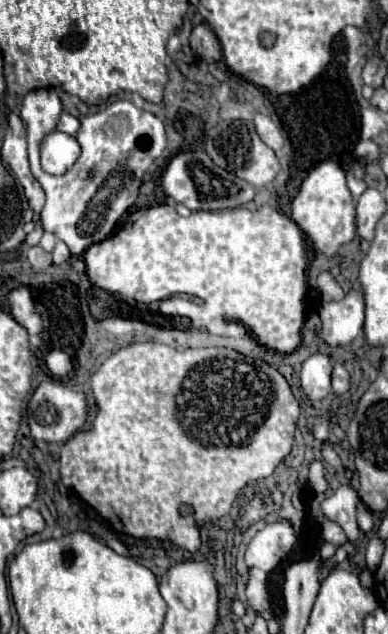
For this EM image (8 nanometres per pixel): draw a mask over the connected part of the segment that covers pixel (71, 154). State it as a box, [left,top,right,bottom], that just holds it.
[41,132,81,174]

